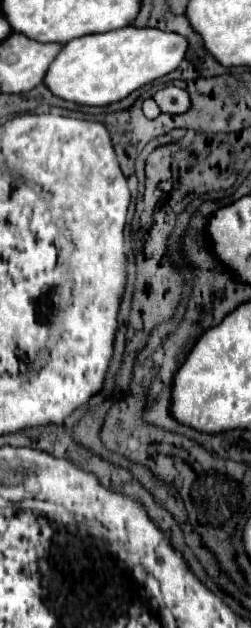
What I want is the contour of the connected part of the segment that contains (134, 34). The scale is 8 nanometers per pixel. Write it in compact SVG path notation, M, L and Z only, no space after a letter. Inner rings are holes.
M126 26L124 30L112 30L108 34L90 34L88 38L76 38L76 42L62 46L44 76L44 86L56 98L80 106L100 108L116 104L128 98L134 90L176 70L184 60L186 50L186 38L158 28Z

